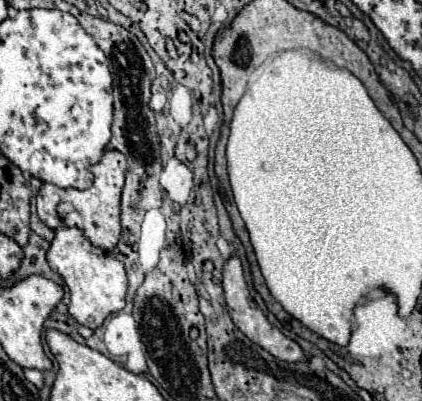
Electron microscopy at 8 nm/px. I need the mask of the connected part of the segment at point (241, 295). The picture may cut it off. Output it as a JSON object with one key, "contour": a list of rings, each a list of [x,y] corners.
{"contour":[[[232,256],[226,266],[224,266],[224,280],[222,280],[222,286],[224,286],[224,294],[226,294],[226,304],[228,304],[228,312],[234,320],[234,324],[258,346],[262,346],[266,352],[270,352],[274,358],[278,360],[284,360],[284,362],[306,362],[308,356],[306,352],[294,342],[290,340],[288,336],[284,336],[276,326],[272,326],[268,322],[268,318],[264,316],[264,312],[258,308],[258,304],[252,300],[250,296],[250,290],[246,286],[246,280],[244,280],[244,270],[242,270],[242,264],[240,264],[240,258],[238,256]]]}

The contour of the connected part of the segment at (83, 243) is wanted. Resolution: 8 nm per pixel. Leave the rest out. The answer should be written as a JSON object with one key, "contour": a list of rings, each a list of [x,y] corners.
{"contour":[[[58,228],[56,236],[48,250],[50,268],[62,276],[66,286],[70,288],[70,314],[82,324],[92,330],[102,326],[106,316],[124,308],[126,298],[126,272],[124,264],[116,260],[110,252],[92,246],[88,238],[82,236],[78,228]]]}

